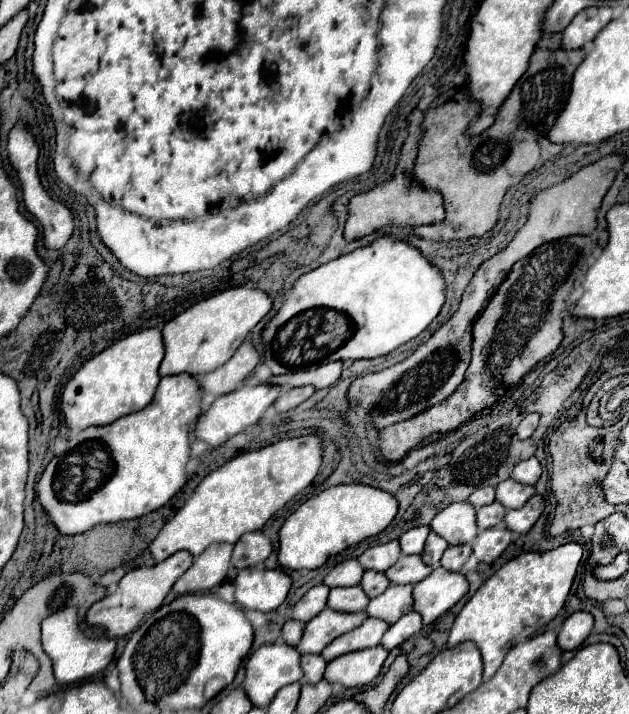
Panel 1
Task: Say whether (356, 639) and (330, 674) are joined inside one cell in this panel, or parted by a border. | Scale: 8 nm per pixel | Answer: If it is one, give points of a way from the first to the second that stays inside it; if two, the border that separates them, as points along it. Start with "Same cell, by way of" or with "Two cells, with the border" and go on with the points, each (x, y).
Two cells, with the border (328, 663), (343, 654), (372, 648), (381, 643)

